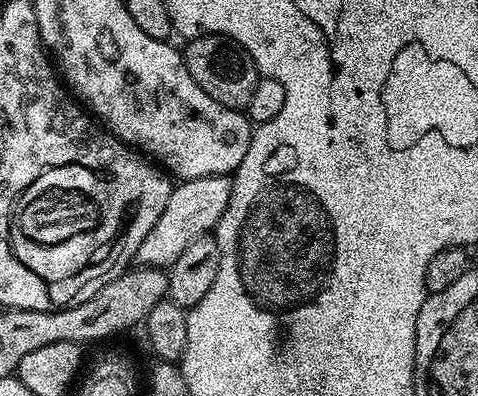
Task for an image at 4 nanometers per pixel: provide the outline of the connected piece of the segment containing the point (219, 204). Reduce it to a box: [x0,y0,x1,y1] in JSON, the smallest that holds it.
[134,175,232,269]

